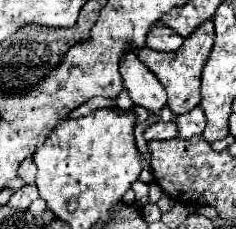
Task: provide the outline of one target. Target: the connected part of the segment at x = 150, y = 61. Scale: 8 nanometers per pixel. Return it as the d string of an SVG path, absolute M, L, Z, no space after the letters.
M204 21L204 25L198 25L198 29L196 29L196 33L192 33L192 37L184 39L184 45L176 53L160 53L160 51L148 49L148 47L142 47L138 51L140 61L164 85L164 89L168 93L168 107L172 109L174 115L188 113L190 109L194 109L200 103L200 71L208 59L212 43L214 43L212 21Z

